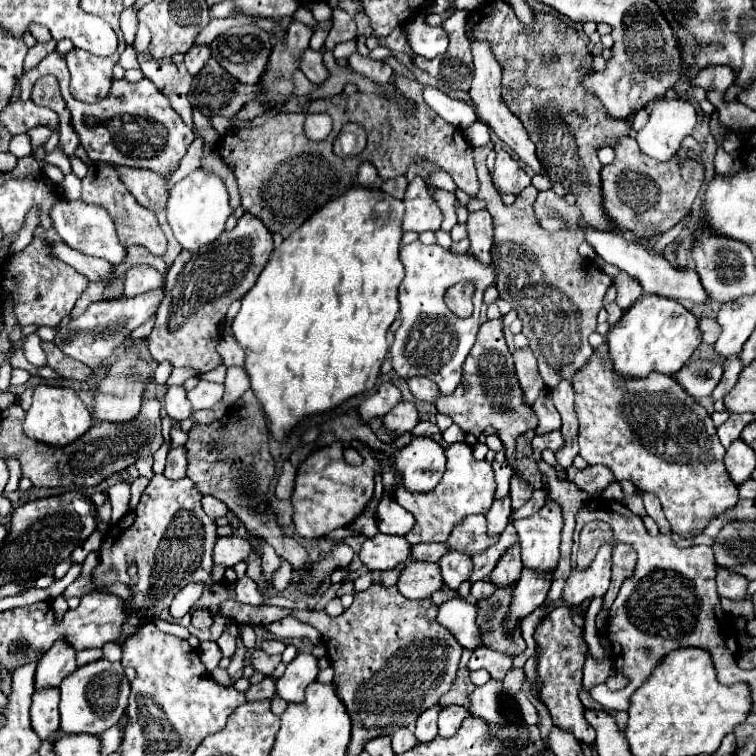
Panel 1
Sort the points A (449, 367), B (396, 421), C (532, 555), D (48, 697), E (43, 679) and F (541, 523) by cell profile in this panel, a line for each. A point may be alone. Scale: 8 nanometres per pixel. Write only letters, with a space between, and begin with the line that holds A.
A
B
C F
D
E

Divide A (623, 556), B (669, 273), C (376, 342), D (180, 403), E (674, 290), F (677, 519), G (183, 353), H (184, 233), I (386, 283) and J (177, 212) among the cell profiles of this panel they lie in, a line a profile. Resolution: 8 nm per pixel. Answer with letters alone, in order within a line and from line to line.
A
B E
C I
D
F
G
H J

